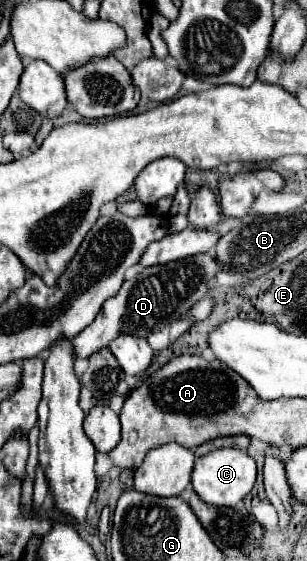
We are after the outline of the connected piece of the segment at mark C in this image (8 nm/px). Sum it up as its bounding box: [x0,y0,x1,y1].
[191,448,257,508]

